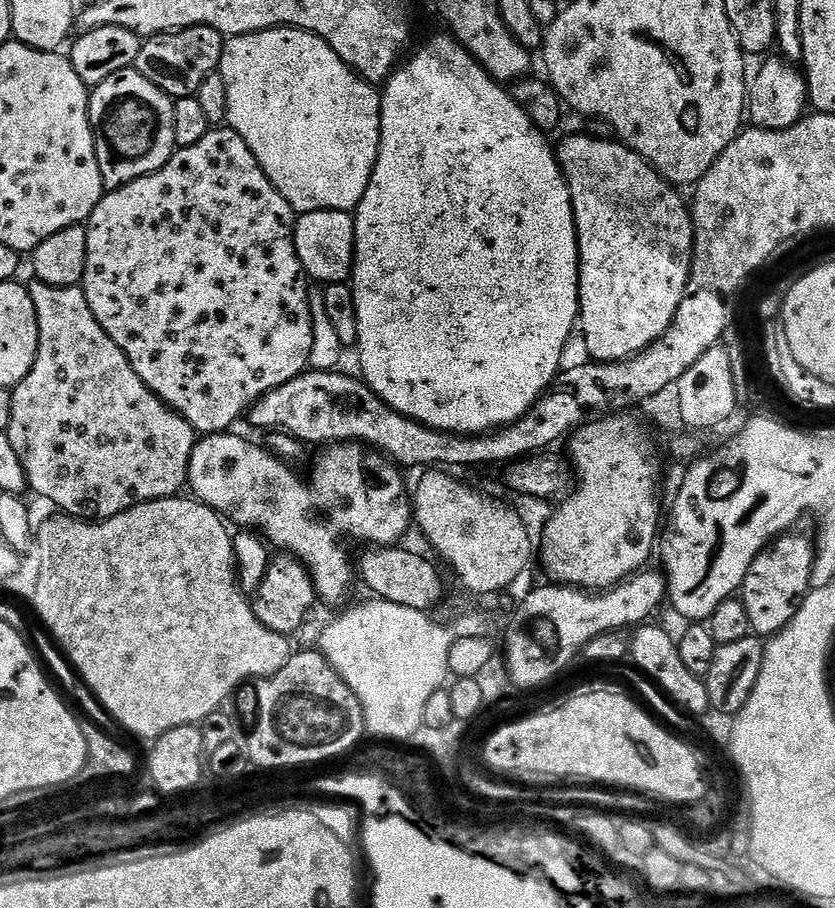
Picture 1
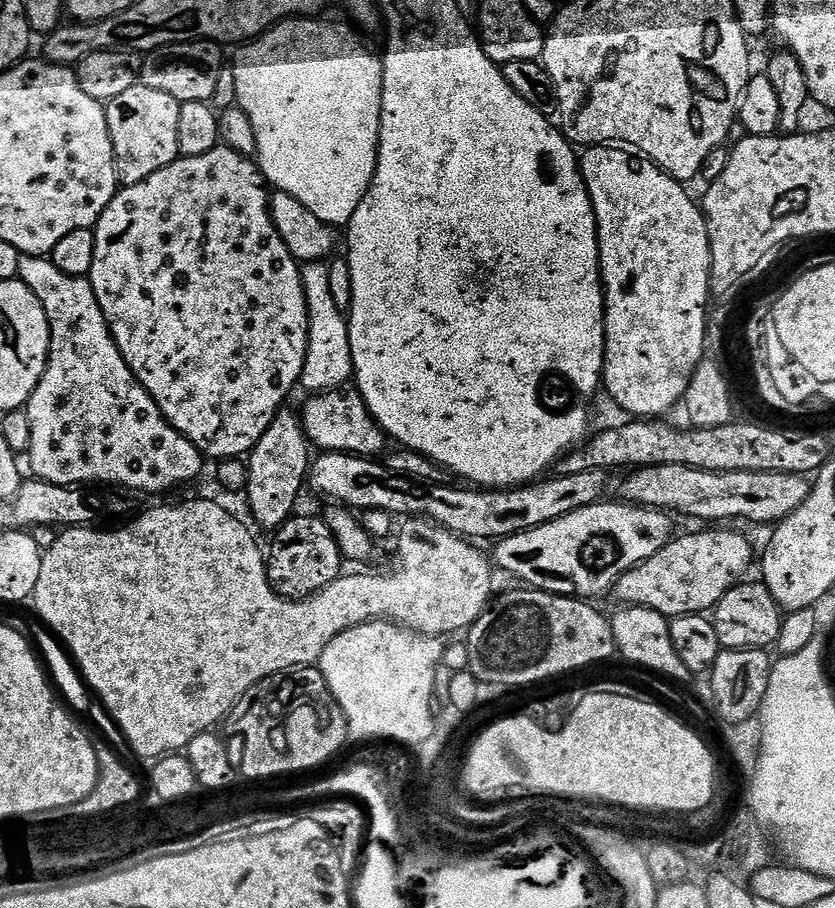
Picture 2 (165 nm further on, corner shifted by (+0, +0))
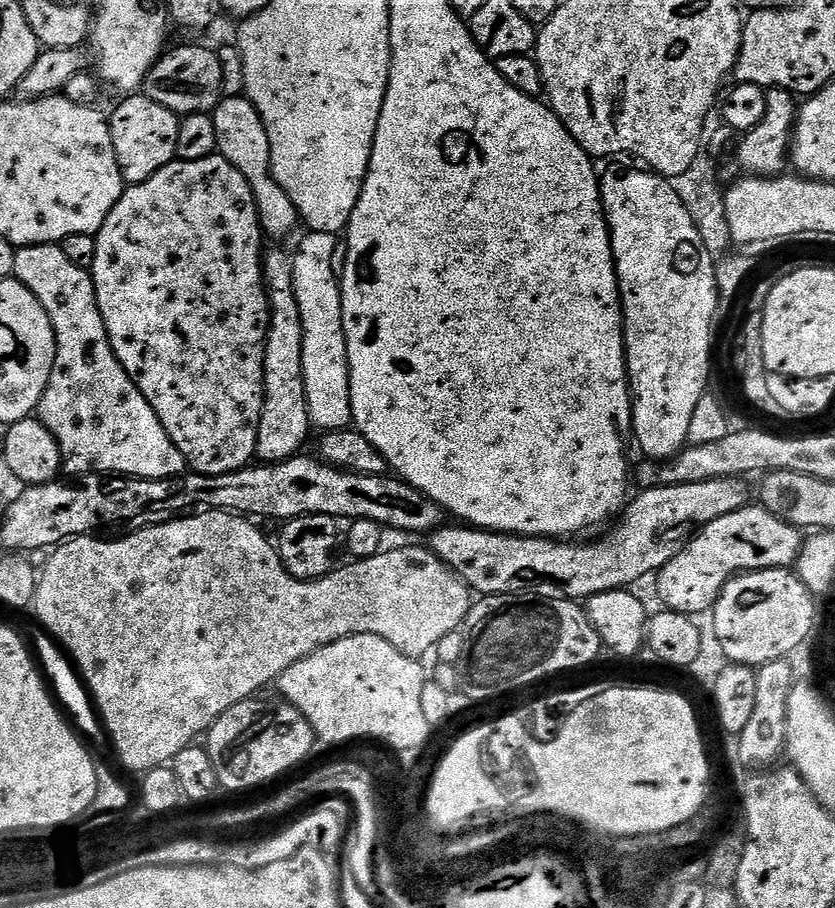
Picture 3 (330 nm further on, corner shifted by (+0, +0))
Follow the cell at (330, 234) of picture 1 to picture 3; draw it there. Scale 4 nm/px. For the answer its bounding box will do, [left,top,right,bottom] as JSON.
[211,95,299,238]

